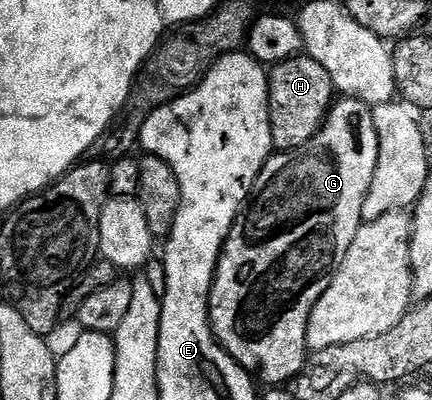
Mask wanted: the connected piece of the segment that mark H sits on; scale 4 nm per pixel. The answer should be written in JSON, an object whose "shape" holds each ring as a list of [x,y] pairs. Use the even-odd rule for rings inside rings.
{"shape":[[[309,56],[289,58],[269,71],[270,79],[270,131],[274,141],[274,150],[295,150],[322,126],[327,112],[336,101],[336,89],[333,78],[325,70],[323,64]]]}

